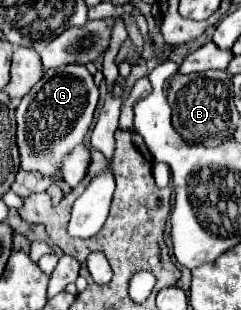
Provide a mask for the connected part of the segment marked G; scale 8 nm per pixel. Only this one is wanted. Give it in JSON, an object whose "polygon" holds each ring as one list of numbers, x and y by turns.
{"polygon":[[66,64,56,70,46,70,42,80,22,98,16,110,20,168,26,172,40,172,42,176,54,176,74,146,84,142,96,104,98,88,84,66]]}

